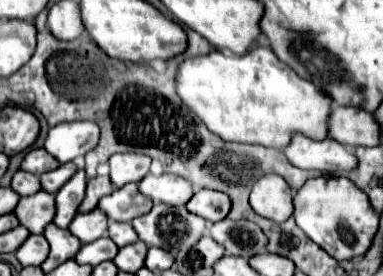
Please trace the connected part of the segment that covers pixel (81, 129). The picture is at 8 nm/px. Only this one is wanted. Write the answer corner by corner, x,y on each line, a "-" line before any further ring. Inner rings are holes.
72,121
56,125
48,131
44,149
60,163
70,163
84,157
98,145
100,129
94,121

